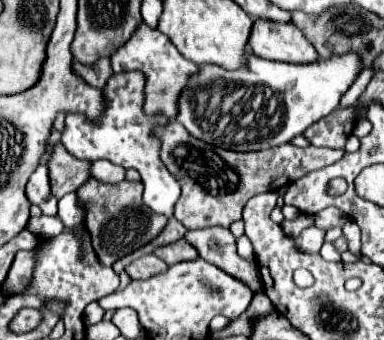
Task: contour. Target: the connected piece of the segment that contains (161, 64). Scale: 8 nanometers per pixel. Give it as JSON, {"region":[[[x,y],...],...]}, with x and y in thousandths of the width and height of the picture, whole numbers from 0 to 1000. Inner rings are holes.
{"region":[[[367,65],[352,88],[352,100],[289,159],[289,200],[294,212],[331,212],[331,206],[367,206],[383,224],[378,247],[378,324],[388,335],[424,329],[456,353],[461,341],[461,288],[471,259],[487,247],[487,229],[508,218],[513,188],[492,182],[466,159],[466,147],[445,129],[445,118],[419,100],[404,82],[388,82],[378,65]]]}

